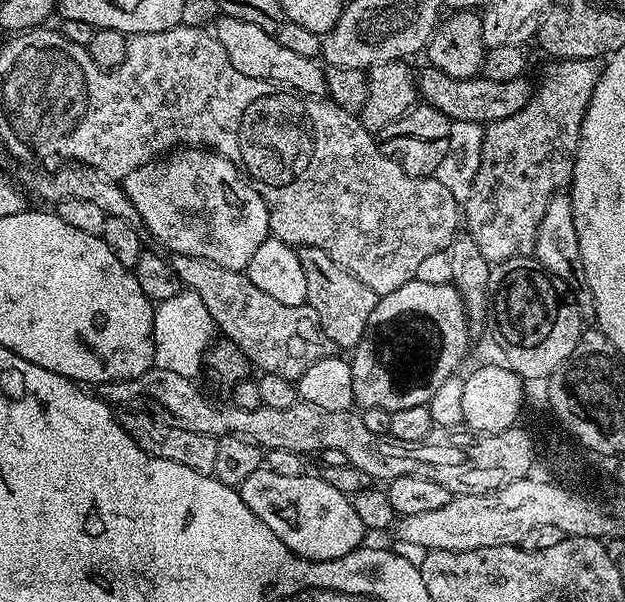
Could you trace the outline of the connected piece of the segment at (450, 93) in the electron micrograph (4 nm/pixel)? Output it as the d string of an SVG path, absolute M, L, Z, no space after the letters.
M429 64L423 65L423 70L420 69L416 74L418 83L418 93L421 101L425 105L436 108L440 112L444 112L444 116L448 116L451 122L456 121L472 121L479 124L489 124L496 120L502 120L508 116L512 116L524 108L528 104L528 100L534 95L535 83L529 82L529 77L523 76L516 80L488 80L484 77L477 78L453 78L448 76L448 72L440 72L435 66Z

